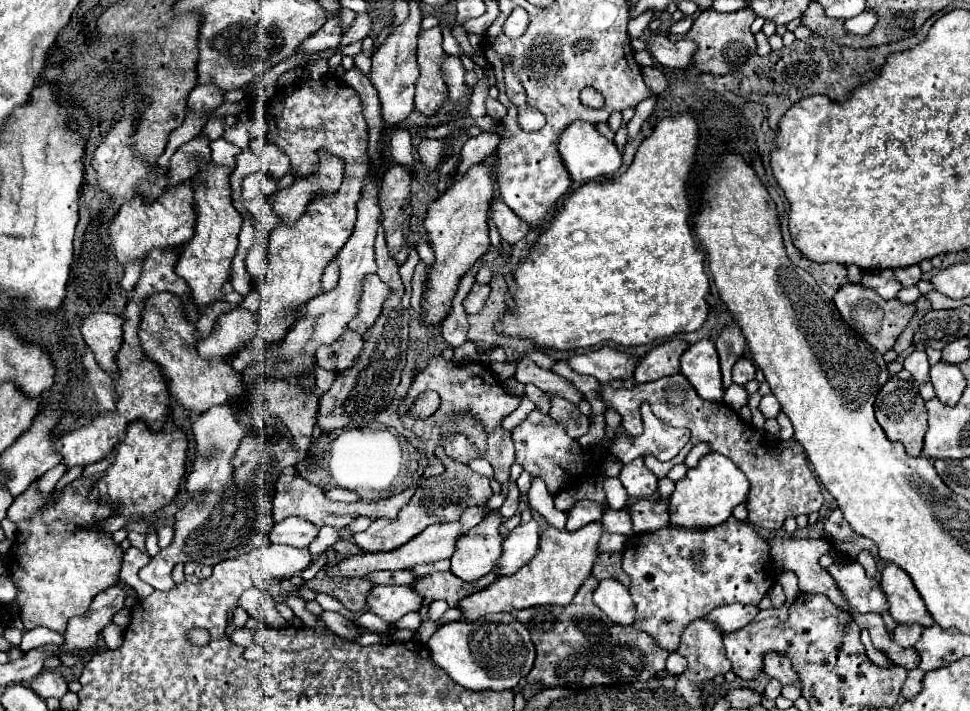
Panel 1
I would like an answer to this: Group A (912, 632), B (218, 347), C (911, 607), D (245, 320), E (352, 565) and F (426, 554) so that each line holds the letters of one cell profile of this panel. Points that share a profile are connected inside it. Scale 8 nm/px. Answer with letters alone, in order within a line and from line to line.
A
B D
C
E F

